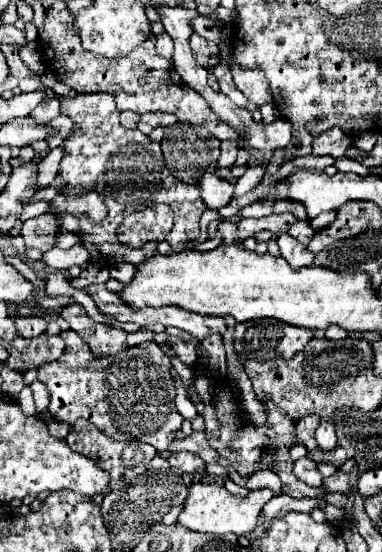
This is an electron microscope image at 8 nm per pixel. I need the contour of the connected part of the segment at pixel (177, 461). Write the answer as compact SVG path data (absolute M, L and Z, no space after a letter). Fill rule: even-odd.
M159 452L167 462L169 462L169 466L173 466L173 468L179 468L181 472L189 472L189 474L195 474L195 472L201 472L203 476L207 474L205 472L205 462L199 458L199 456L195 456L195 454L191 454L191 452L179 452L179 454L171 454L171 452Z

